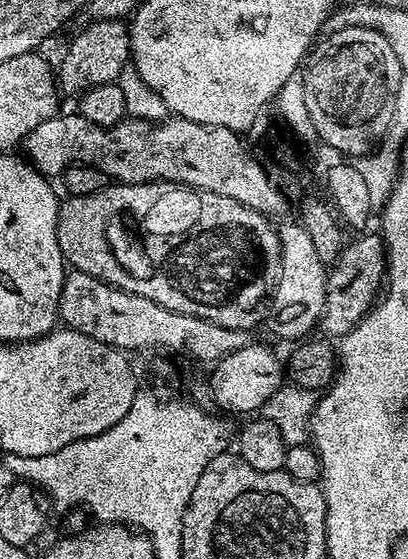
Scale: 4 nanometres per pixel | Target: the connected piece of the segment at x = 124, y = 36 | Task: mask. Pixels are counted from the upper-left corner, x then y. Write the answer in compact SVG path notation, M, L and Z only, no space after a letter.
M95 20L87 25L56 64L56 79L63 93L81 94L92 86L115 83L131 63L130 34L122 20Z

